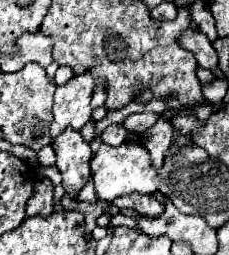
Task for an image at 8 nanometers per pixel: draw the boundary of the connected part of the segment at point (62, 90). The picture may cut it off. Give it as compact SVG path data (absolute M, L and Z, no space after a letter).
M79 74L73 76L67 84L57 86L55 102L53 102L53 124L51 134L53 138L65 130L67 126L73 126L75 130L81 130L83 124L91 120L91 94L93 94L95 82L91 74Z

